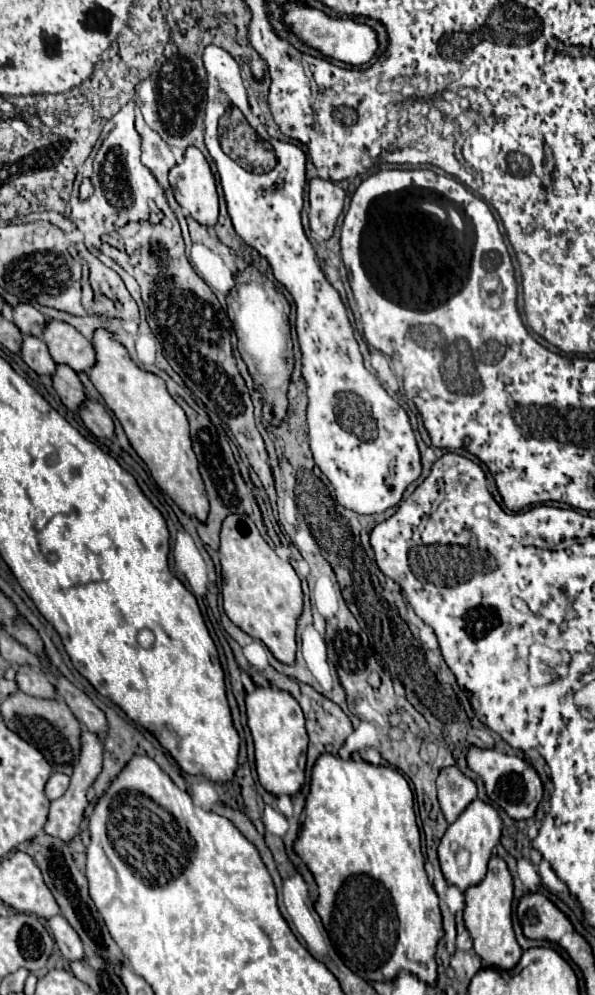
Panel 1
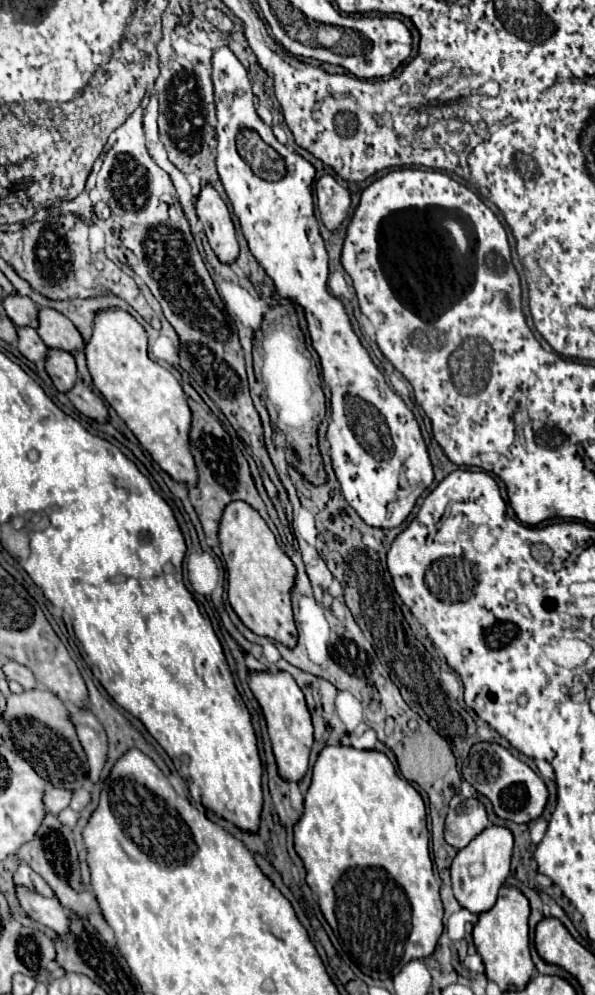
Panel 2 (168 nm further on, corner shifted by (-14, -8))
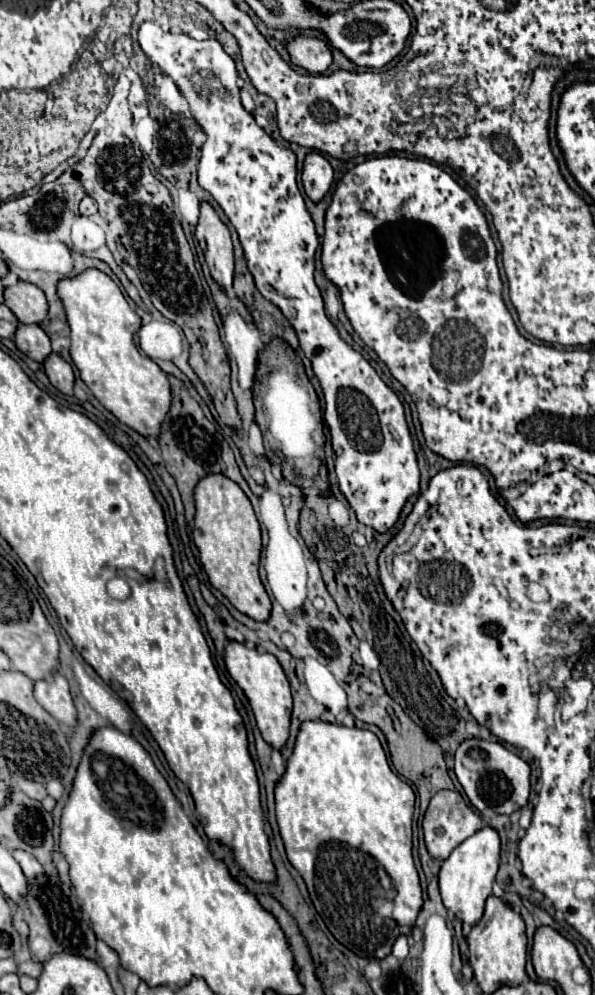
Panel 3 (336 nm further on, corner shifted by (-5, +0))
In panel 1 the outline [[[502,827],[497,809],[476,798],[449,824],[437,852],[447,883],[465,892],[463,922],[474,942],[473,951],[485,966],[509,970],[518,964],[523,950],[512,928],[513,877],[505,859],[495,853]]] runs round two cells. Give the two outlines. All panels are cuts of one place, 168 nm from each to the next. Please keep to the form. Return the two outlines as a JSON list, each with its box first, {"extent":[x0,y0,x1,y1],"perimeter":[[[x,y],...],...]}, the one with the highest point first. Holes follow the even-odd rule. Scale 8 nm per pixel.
[{"extent":[438,798,503,892],"perimeter":[[[476,798],[458,819],[449,824],[438,847],[438,857],[442,873],[449,883],[465,892],[471,885],[480,883],[486,876],[488,862],[495,853],[495,847],[501,842],[503,822],[497,809]]]},{"extent":[463,853,523,970],"perimeter":[[[494,853],[488,862],[484,879],[466,889],[466,908],[463,912],[465,929],[468,930],[474,942],[473,951],[485,966],[509,970],[516,966],[518,960],[522,958],[523,950],[518,945],[514,928],[512,928],[512,897],[513,877],[508,864],[505,859]]]}]

